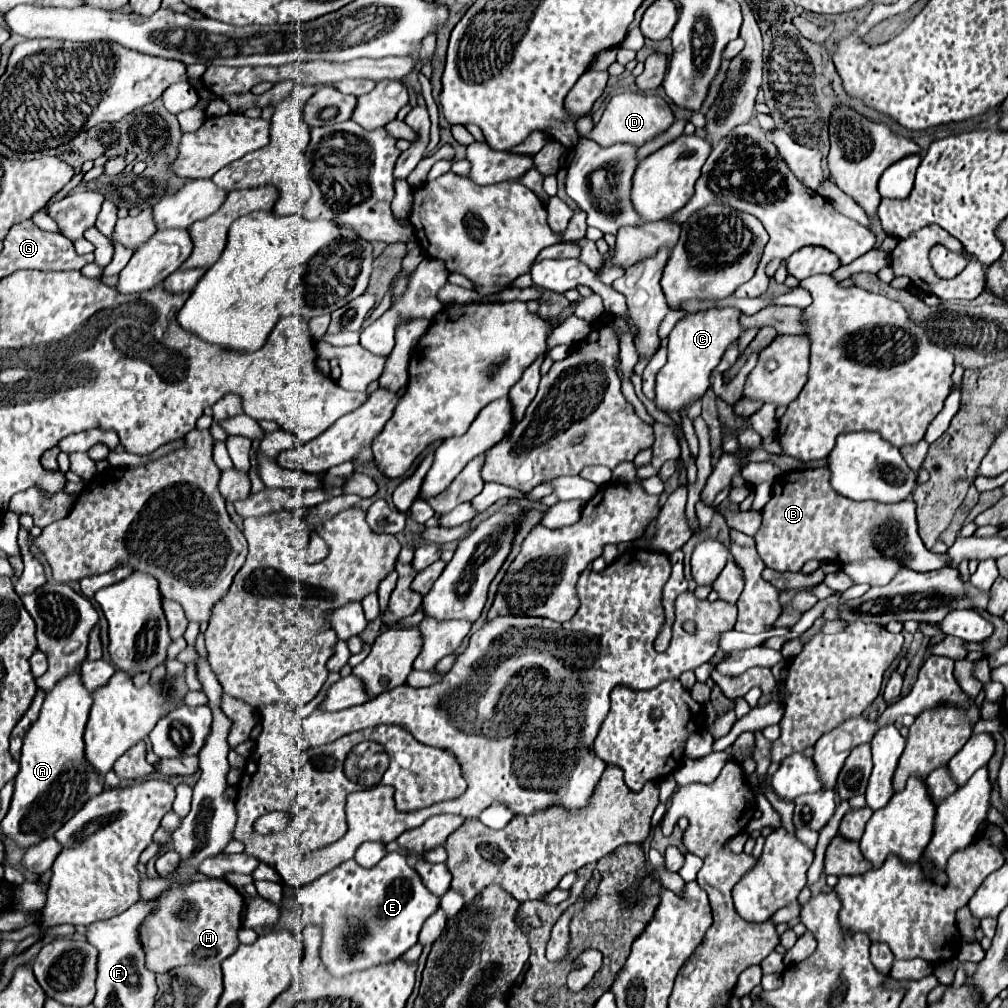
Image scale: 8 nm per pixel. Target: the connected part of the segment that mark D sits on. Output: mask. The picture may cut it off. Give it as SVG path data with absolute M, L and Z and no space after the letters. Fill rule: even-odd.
M626 91L610 99L610 103L602 113L602 119L596 123L596 127L588 137L594 139L600 147L610 147L616 143L632 143L634 147L642 147L646 141L664 133L672 123L674 123L674 111L662 97L648 95L642 91L636 93Z

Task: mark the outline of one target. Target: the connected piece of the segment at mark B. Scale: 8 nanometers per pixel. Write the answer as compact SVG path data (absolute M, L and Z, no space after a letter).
M804 469L780 475L772 485L772 497L762 509L764 523L754 535L756 549L766 567L776 571L800 571L810 559L852 563L874 557L912 555L908 567L914 571L934 571L948 565L946 555L928 551L918 535L914 501L876 503L852 501L830 487L828 469Z

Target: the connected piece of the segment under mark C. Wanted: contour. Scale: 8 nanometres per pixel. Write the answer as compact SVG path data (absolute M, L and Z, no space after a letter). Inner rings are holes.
M714 307L708 311L692 313L672 329L668 341L668 363L656 375L654 401L660 411L680 413L682 409L690 407L694 401L700 401L706 395L712 371L720 363L728 345L740 337L738 315L740 311L734 307L724 307L724 309Z

